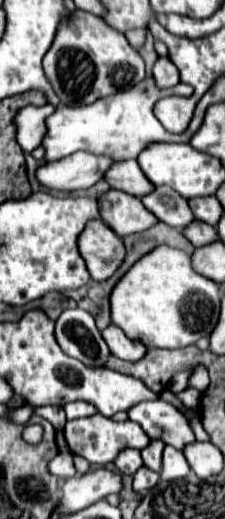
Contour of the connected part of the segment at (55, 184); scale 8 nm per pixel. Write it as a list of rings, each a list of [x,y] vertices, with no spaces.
[[[75,152],[69,158],[47,162],[35,170],[39,184],[57,192],[75,192],[89,188],[103,178],[113,164],[113,158],[95,156],[89,152]]]

